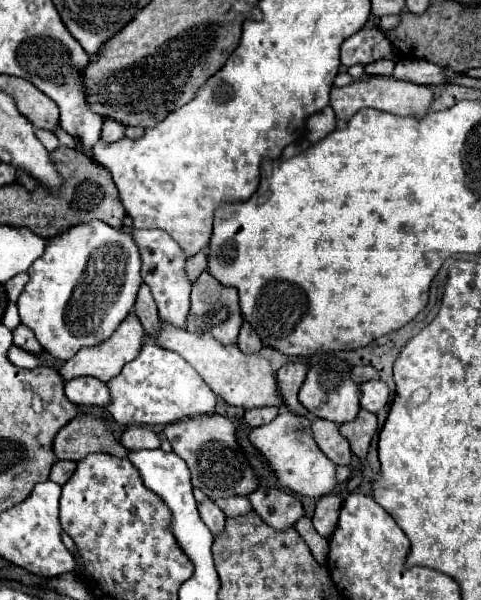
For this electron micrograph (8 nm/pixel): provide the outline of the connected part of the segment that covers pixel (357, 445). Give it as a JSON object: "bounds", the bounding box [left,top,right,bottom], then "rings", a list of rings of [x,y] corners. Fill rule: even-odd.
{"bounds":[339,409,377,459],"rings":[[[361,409],[359,415],[353,421],[343,423],[339,427],[343,437],[347,437],[347,441],[351,445],[351,451],[359,459],[367,457],[369,443],[371,443],[371,437],[375,435],[375,429],[377,429],[377,417],[373,413],[367,413],[365,409]]]}

